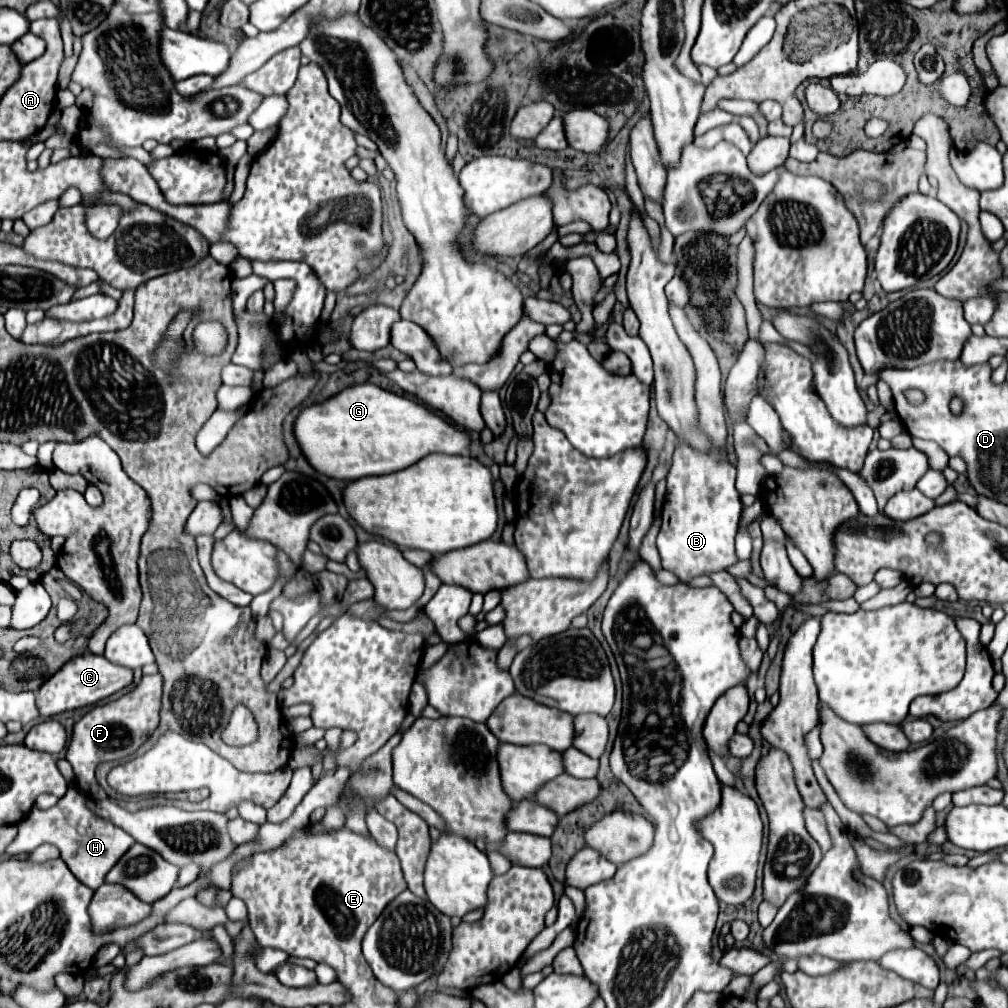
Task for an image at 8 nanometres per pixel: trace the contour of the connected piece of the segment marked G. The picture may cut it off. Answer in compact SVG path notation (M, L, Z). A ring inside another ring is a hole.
M356 384L350 388L344 388L342 392L338 392L336 396L320 404L302 408L298 418L294 420L294 436L304 458L316 472L328 478L346 480L346 482L358 480L364 476L380 476L380 474L392 474L392 472L404 470L432 452L462 454L464 448L470 444L470 436L464 430L452 426L450 422L446 422L426 406L410 398L398 396L394 392L382 390L380 386L374 386L374 384Z

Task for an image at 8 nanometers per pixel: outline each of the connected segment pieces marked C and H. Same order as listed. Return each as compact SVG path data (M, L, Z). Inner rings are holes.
M86 652L86 654L70 658L70 662L66 662L66 666L62 666L52 678L48 678L38 688L36 706L38 706L40 714L44 718L48 718L48 716L54 716L54 714L66 712L66 710L96 704L96 702L112 696L114 692L126 688L130 682L132 682L132 670L130 668L122 668L118 664L112 664L104 656L96 656L92 652Z
M70 786L66 796L60 798L56 806L52 806L48 810L32 808L32 812L26 818L22 818L22 822L18 822L16 826L18 826L18 836L6 848L6 854L10 854L10 856L28 854L34 848L38 848L40 844L50 842L60 848L62 860L68 864L70 872L80 882L90 886L92 890L96 890L98 886L104 884L104 876L108 874L108 870L134 844L134 838L128 832L124 832L122 828L114 826L112 820L106 820L106 818L94 814L92 810L88 810L86 796L76 786Z

